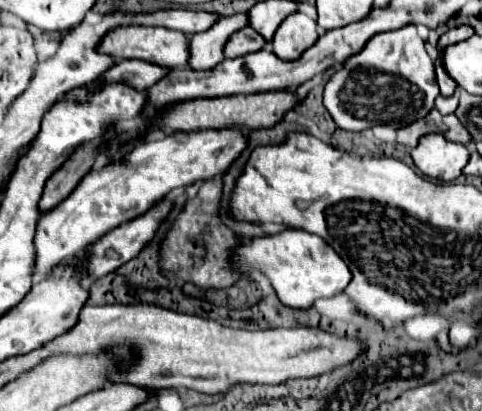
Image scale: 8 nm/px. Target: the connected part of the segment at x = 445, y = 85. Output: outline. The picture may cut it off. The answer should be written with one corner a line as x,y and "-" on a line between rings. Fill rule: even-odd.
436,60
436,80
438,80
442,96
452,96
454,94
456,84
450,80
450,76
446,76
446,72
442,72
442,64
438,64
438,60

